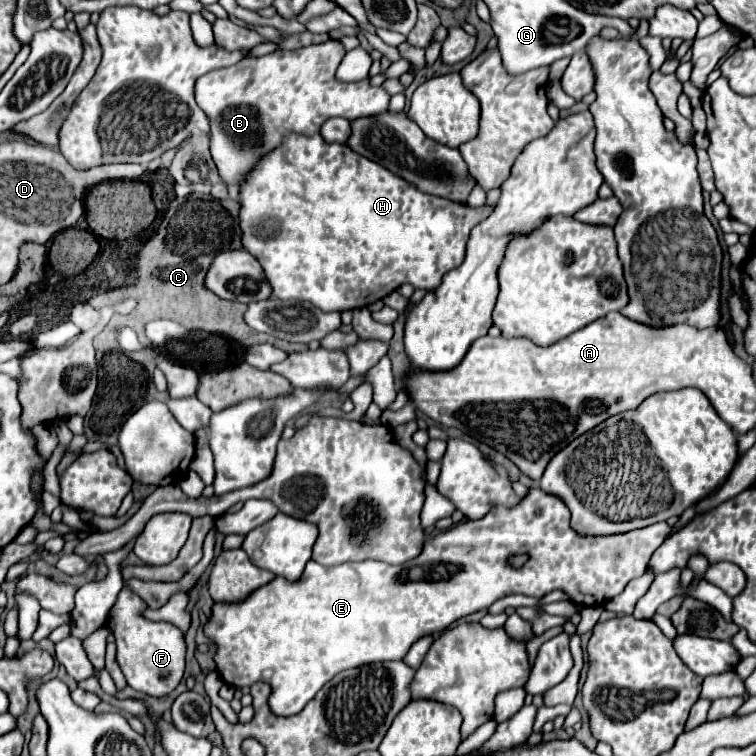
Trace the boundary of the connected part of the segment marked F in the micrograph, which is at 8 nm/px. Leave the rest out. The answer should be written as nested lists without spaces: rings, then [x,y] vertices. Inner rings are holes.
[[[124,584],[124,588],[118,594],[118,600],[108,612],[108,620],[104,626],[110,630],[110,634],[116,640],[116,660],[128,680],[128,684],[142,694],[148,696],[166,696],[172,692],[180,676],[184,674],[184,654],[186,644],[182,640],[182,632],[170,624],[170,622],[152,622],[144,618],[146,602],[138,598],[138,594],[132,594],[130,586]]]

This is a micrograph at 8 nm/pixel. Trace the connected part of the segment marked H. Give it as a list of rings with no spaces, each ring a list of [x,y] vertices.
[[[292,134],[288,140],[282,142],[282,146],[278,146],[272,154],[262,158],[258,162],[258,166],[250,172],[250,176],[246,176],[246,180],[242,182],[240,204],[242,204],[242,208],[240,208],[240,228],[244,232],[242,244],[264,268],[264,274],[266,274],[268,282],[272,284],[274,296],[280,298],[280,300],[292,300],[292,298],[294,300],[306,300],[306,302],[312,302],[314,306],[318,306],[324,312],[330,312],[330,310],[344,312],[344,310],[370,306],[372,302],[382,300],[390,292],[398,290],[402,284],[412,284],[414,288],[420,288],[420,290],[426,290],[426,292],[436,290],[440,286],[442,276],[464,262],[470,228],[474,228],[478,222],[486,220],[488,214],[494,210],[494,206],[472,208],[472,206],[462,204],[462,202],[452,202],[452,200],[446,200],[446,198],[424,194],[418,188],[414,188],[412,184],[408,184],[406,180],[402,180],[396,174],[392,174],[390,170],[386,170],[384,166],[356,154],[348,146],[326,144],[320,134],[314,134],[314,136]]]

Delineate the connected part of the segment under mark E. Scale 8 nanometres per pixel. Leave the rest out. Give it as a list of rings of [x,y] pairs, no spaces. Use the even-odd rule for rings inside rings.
[[[530,488],[528,496],[512,508],[492,506],[484,518],[464,520],[450,530],[432,536],[424,542],[422,554],[410,562],[392,566],[378,560],[362,560],[322,566],[310,560],[296,582],[276,578],[250,594],[244,602],[230,606],[214,604],[212,618],[204,626],[204,632],[216,644],[214,662],[222,680],[236,688],[252,686],[254,682],[268,682],[272,686],[268,702],[270,710],[278,716],[294,716],[302,712],[314,694],[318,694],[318,690],[340,670],[372,662],[402,660],[418,638],[438,634],[452,622],[478,610],[486,610],[504,596],[524,594],[542,598],[554,590],[562,590],[576,606],[602,606],[618,596],[630,580],[646,572],[652,552],[674,532],[674,526],[660,522],[626,534],[580,536],[570,526],[570,510],[562,498],[546,492],[536,498],[534,492],[536,488]],[[522,552],[528,552],[530,560],[520,568],[510,566],[510,556]],[[598,554],[602,554],[602,570],[598,570]],[[450,564],[458,566],[454,576],[446,570]],[[414,566],[420,566],[424,576],[420,580],[402,580],[400,576]]]

